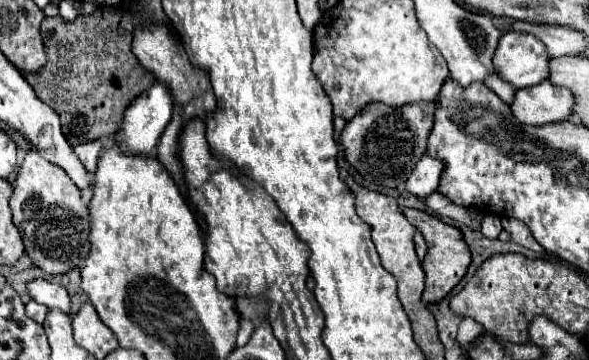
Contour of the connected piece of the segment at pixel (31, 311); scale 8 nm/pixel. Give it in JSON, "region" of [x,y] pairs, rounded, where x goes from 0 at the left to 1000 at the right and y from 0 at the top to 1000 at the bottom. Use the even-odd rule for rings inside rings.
{"region":[[[53,833],[42,856],[46,856],[46,878],[49,878],[49,883],[56,883],[59,894],[66,894],[66,900],[70,900],[70,894],[76,889],[76,872],[80,872],[80,856],[76,856],[76,850],[70,850],[70,844],[63,844],[63,839],[56,839],[56,833]]]}

